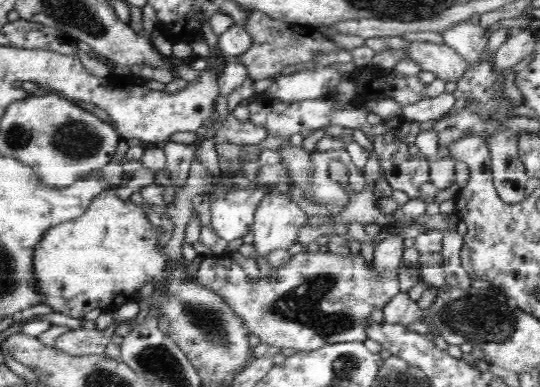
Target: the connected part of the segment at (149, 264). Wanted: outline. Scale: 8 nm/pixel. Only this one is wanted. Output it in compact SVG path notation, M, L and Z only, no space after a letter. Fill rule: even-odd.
M114 186L100 190L82 215L48 226L32 246L32 290L38 303L82 318L94 308L134 299L150 279L162 280L167 262L157 246L158 236L143 208L119 198Z

